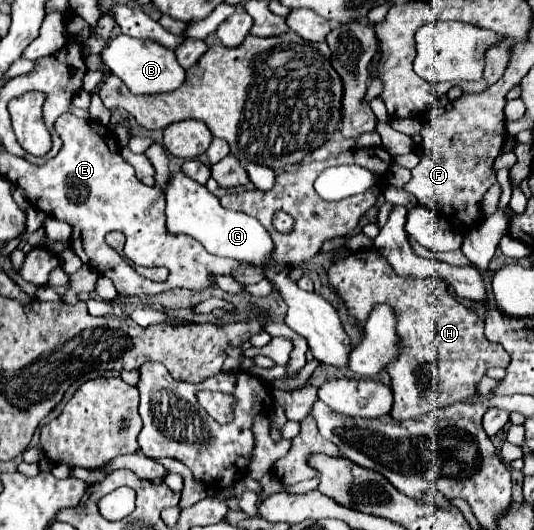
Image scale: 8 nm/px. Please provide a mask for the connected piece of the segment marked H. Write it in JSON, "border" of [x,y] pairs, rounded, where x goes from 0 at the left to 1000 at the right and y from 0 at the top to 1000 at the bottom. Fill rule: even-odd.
{"border":[[[676,468],[661,475],[654,487],[646,487],[642,494],[624,498],[612,513],[612,525],[616,525],[616,540],[635,555],[635,562],[642,566],[650,581],[650,592],[665,600],[672,619],[680,615],[680,608],[687,604],[702,574],[728,574],[743,596],[743,634],[747,634],[751,660],[743,675],[721,691],[725,706],[732,709],[732,732],[736,732],[736,751],[740,751],[732,785],[740,792],[785,789],[818,770],[833,770],[852,758],[886,751],[893,747],[890,728],[908,709],[912,694],[953,691],[953,668],[942,660],[942,653],[919,649],[904,634],[908,608],[886,585],[856,570],[852,558],[845,558],[841,540],[822,525],[785,525],[785,528],[755,525],[740,517],[740,509],[725,502],[725,491],[695,468]]]}

